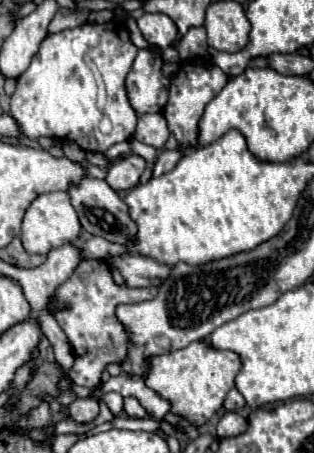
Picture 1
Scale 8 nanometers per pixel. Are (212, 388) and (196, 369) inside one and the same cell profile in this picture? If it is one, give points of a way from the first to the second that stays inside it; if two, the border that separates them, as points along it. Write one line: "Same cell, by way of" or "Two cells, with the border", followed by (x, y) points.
Same cell, by way of (213, 387)

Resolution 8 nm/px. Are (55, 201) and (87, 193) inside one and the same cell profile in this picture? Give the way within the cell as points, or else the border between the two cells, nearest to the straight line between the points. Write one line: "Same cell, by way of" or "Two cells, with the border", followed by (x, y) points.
Two cells, with the border (68, 191), (68, 194), (71, 198), (72, 206), (74, 206), (75, 211), (78, 213), (81, 229)

